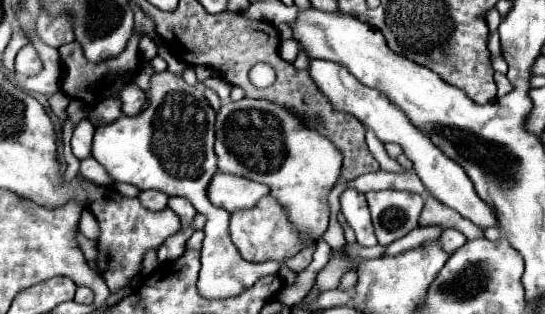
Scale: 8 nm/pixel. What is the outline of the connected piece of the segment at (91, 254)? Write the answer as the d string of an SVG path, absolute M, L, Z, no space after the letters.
M78 234L78 242L80 242L80 248L82 248L82 252L84 252L84 258L86 258L88 262L94 262L94 260L98 258L96 242L94 242L94 240L88 240L88 238L82 236L82 234Z

